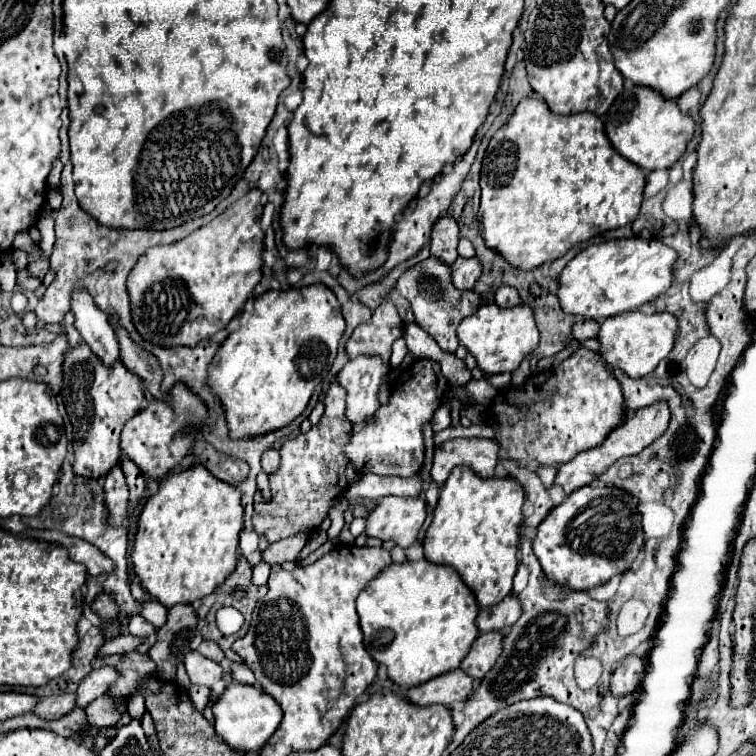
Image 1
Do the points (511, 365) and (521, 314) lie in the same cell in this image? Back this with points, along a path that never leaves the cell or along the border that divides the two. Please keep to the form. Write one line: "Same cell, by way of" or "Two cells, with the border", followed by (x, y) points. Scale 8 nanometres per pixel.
Same cell, by way of (512, 350)

